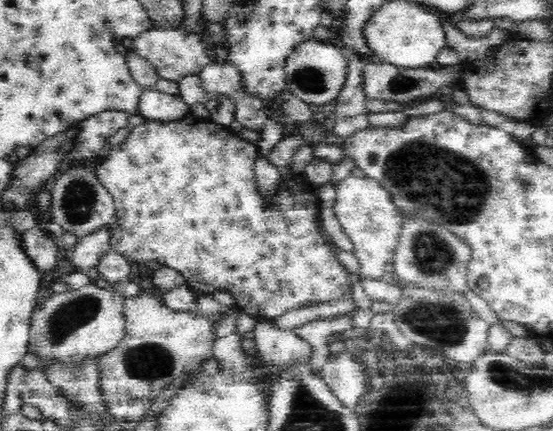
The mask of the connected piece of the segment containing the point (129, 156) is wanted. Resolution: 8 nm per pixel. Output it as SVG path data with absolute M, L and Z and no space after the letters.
M188 112L178 121L146 121L134 126L128 134L128 138L118 144L108 156L99 159L95 163L98 180L104 188L110 192L115 202L116 222L113 224L111 236L111 248L126 256L132 263L150 264L159 263L161 266L169 266L182 273L185 282L197 294L213 293L215 290L226 289L232 293L238 308L243 309L248 315L262 319L274 319L285 312L300 309L309 303L326 303L334 299L340 299L348 291L351 284L348 278L348 270L336 259L334 252L328 248L325 237L320 235L322 224L318 214L318 197L314 195L315 189L304 177L294 176L293 183L281 182L279 188L271 199L258 197L256 191L256 179L254 179L254 167L259 157L257 145L240 136L235 135L229 128L202 119Z

